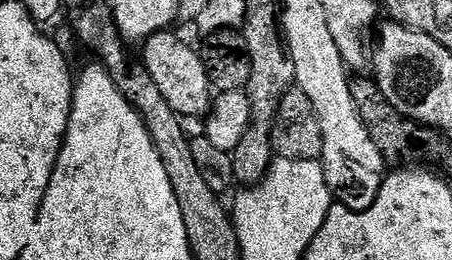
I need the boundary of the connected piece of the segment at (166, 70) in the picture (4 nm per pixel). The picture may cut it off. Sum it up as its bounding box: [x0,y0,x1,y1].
[142,30,213,118]

